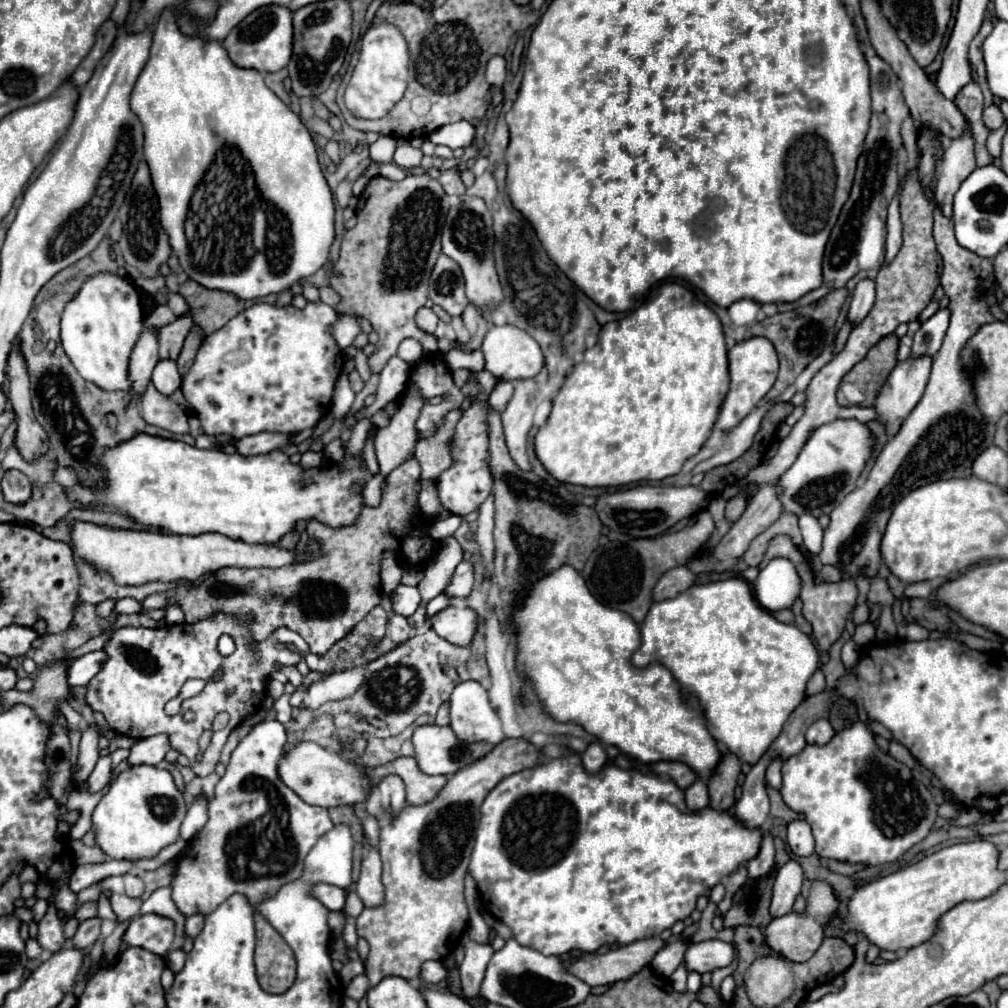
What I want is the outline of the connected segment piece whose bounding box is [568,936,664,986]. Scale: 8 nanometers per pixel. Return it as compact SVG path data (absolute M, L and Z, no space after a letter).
M658 936L638 940L606 954L586 954L584 958L572 962L568 972L574 972L574 976L586 980L590 986L614 984L638 974L662 948L664 940Z

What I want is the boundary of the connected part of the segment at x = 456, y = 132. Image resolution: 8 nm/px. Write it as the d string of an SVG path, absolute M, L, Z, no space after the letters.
M466 120L454 122L454 124L446 124L442 128L438 128L436 132L432 132L428 136L430 142L434 144L444 144L448 148L466 148L472 144L474 140L474 126Z

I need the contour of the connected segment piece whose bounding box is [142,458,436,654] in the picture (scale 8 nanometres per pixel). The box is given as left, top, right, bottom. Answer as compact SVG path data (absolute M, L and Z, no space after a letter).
M412 458L390 472L388 490L382 496L382 504L378 507L364 506L354 524L332 528L318 520L310 520L306 532L318 538L322 544L322 556L318 560L282 568L220 568L198 586L182 584L174 590L146 596L142 600L142 606L144 610L156 610L168 608L170 602L178 600L180 608L184 610L186 622L204 620L214 612L234 612L236 616L238 612L246 612L254 616L252 634L256 640L264 640L272 630L286 626L298 632L310 644L310 650L314 654L324 654L332 648L332 644L342 640L374 606L380 604L380 558L384 550L394 550L398 558L404 558L404 566L414 568L424 568L424 564L428 562L426 558L430 558L430 554L434 552L436 542L428 534L424 534L426 528L418 524L418 494L412 490L416 480L420 480L420 464Z

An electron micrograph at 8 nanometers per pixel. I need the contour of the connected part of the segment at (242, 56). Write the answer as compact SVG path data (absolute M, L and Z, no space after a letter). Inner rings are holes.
M262 6L246 16L224 40L232 62L240 68L256 68L258 72L278 72L292 56L292 12L284 6Z

